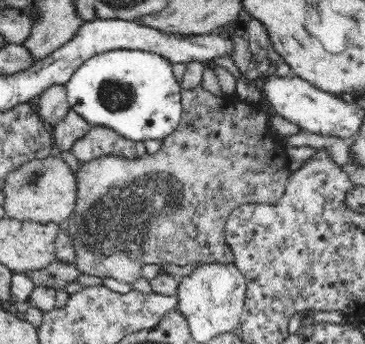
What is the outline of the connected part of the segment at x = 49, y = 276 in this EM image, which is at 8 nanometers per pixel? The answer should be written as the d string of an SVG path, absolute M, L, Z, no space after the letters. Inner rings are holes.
M56 259L43 269L28 271L25 274L35 287L58 290L64 289L74 281L77 282L82 272L77 269L75 263L60 262Z

